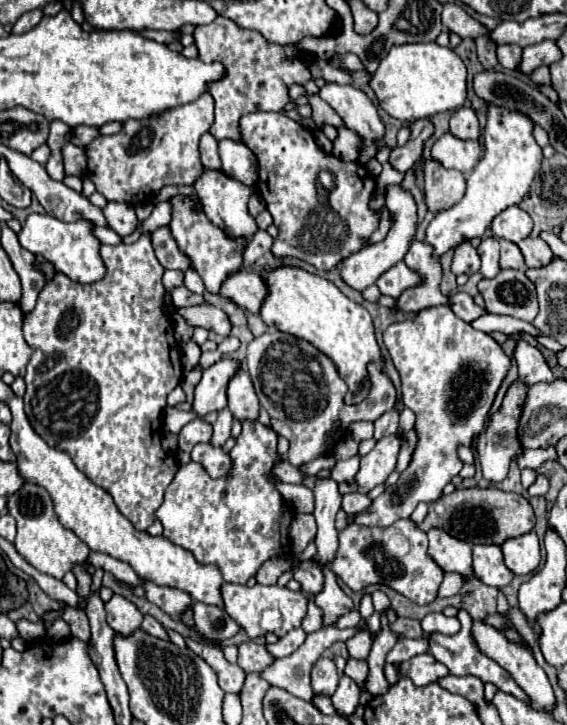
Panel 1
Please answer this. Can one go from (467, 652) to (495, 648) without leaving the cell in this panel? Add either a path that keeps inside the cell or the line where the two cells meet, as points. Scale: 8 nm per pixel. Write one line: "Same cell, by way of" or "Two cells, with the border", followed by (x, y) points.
Two cells, with the border (472, 620), (471, 635), (479, 651), (482, 651), (493, 661), (496, 661), (505, 671), (511, 674), (517, 685), (530, 697), (529, 702)

